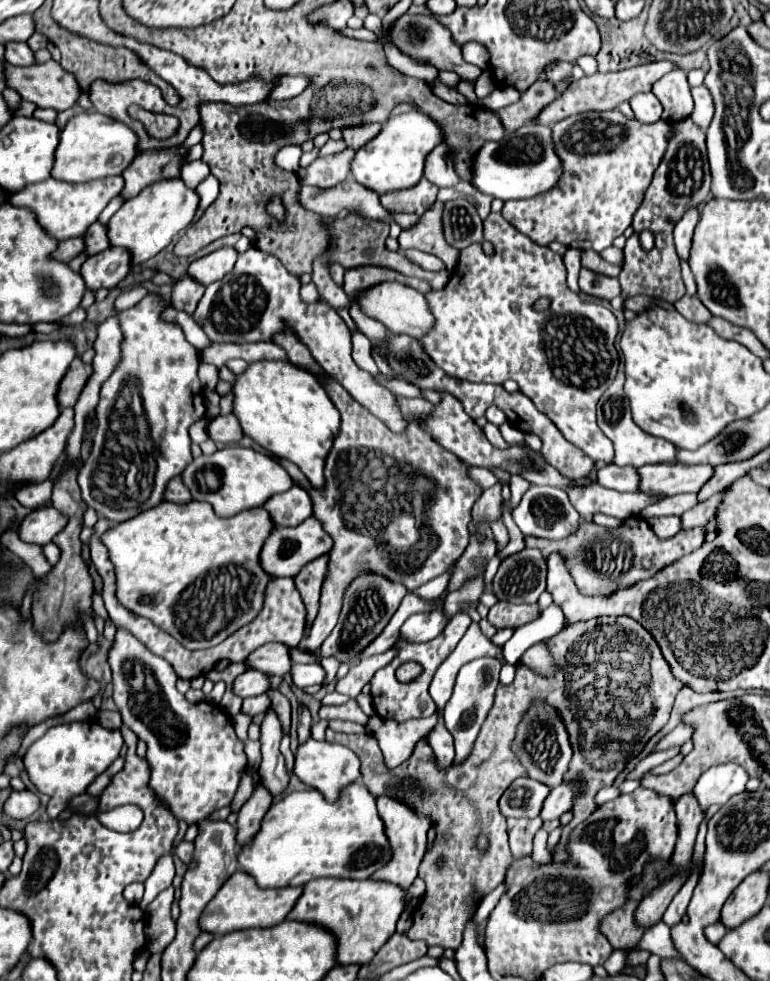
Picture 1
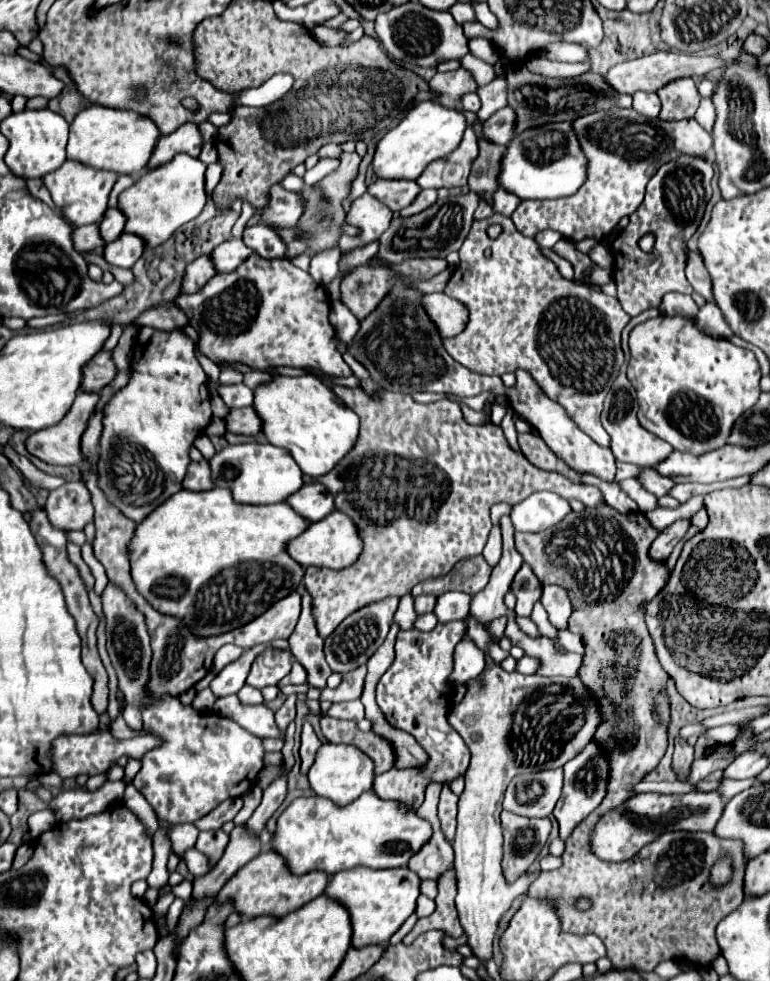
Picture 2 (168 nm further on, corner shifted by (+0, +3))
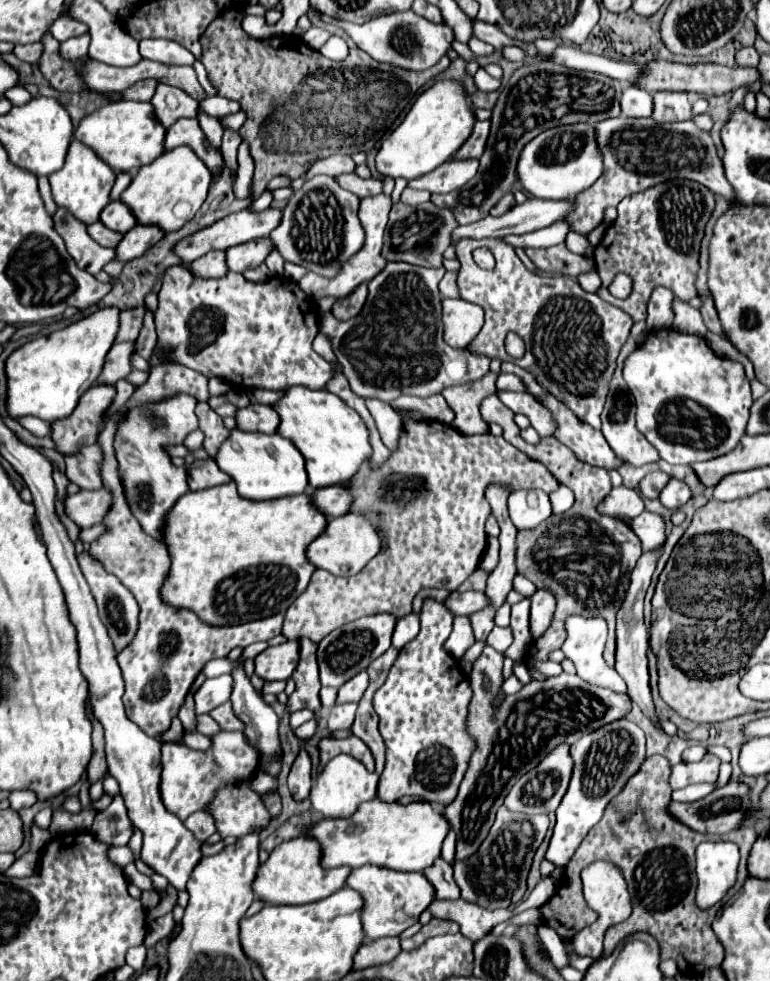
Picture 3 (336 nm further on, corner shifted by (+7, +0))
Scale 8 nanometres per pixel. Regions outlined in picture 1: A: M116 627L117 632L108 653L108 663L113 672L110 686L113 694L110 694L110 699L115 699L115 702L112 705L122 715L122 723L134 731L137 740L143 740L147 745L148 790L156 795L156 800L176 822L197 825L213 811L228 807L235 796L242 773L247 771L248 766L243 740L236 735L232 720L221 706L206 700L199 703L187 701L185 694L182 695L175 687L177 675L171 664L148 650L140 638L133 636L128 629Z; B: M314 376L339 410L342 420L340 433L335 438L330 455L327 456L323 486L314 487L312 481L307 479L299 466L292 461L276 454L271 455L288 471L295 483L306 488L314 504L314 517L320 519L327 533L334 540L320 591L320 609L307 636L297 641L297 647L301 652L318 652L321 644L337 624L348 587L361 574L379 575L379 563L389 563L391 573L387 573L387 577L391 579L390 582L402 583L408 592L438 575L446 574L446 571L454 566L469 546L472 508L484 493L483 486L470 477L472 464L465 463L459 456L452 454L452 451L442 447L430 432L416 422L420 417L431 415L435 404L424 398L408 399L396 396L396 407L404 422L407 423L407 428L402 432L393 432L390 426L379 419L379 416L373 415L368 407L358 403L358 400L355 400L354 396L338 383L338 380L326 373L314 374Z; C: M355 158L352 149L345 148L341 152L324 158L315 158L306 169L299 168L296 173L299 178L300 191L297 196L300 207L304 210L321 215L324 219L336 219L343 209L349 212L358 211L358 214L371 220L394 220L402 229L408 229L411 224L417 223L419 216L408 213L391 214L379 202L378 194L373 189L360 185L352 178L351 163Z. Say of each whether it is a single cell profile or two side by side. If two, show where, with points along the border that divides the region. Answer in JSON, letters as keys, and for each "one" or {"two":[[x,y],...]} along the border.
{"A":"one","B":"one","C":{"two":[[351,178],[349,177],[334,186],[323,189],[307,184],[302,186]]}}

